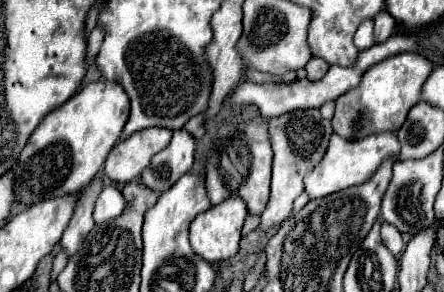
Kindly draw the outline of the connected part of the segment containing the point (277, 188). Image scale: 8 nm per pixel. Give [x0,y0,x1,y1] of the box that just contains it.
[260,108,334,234]

